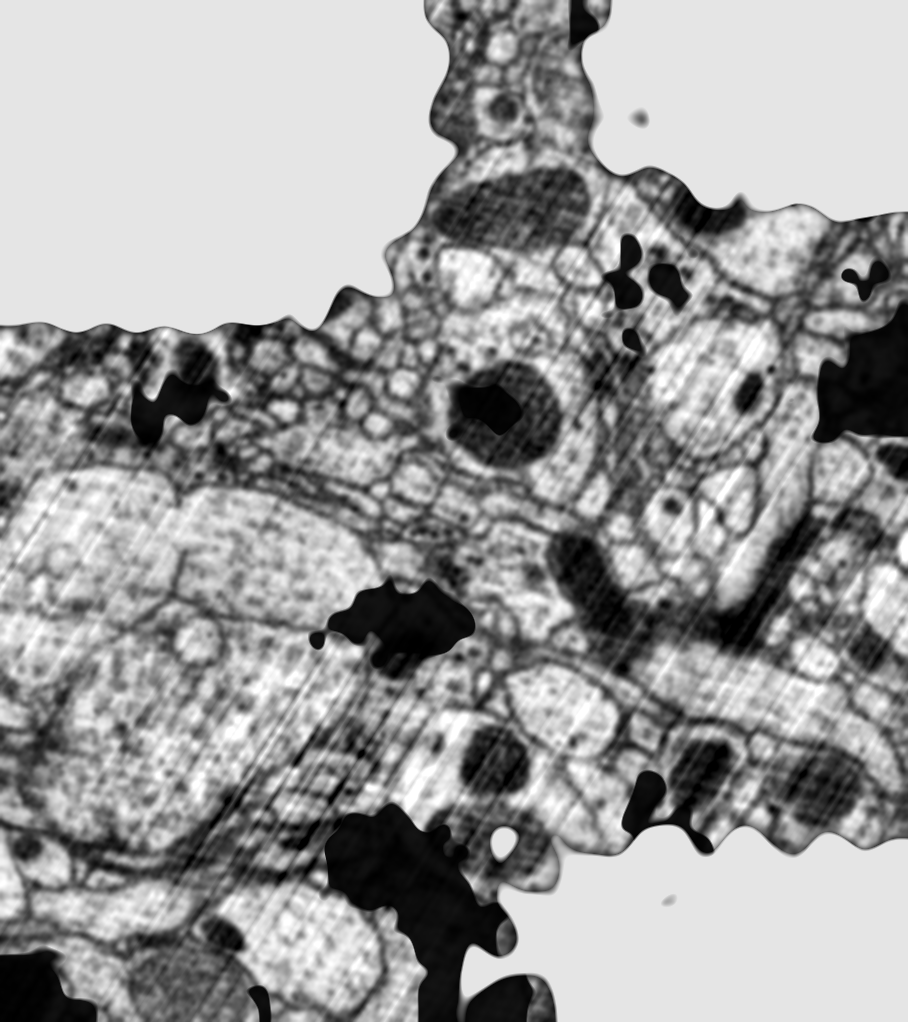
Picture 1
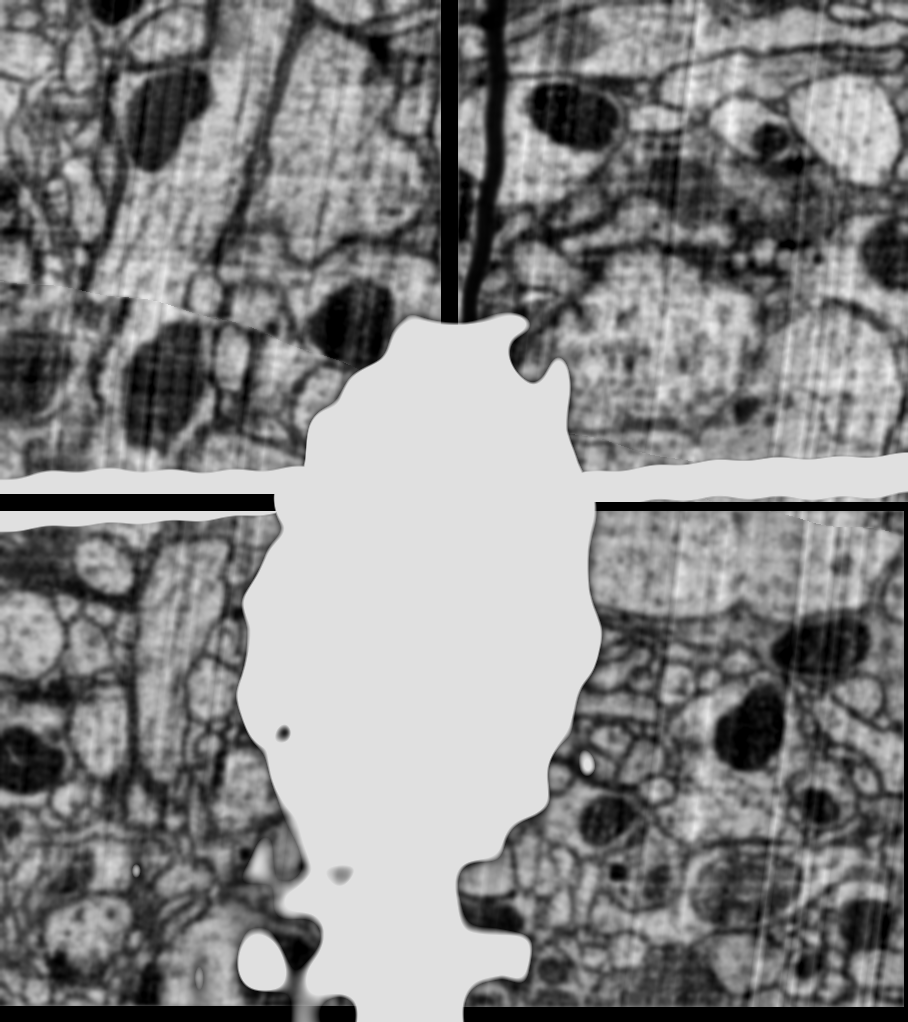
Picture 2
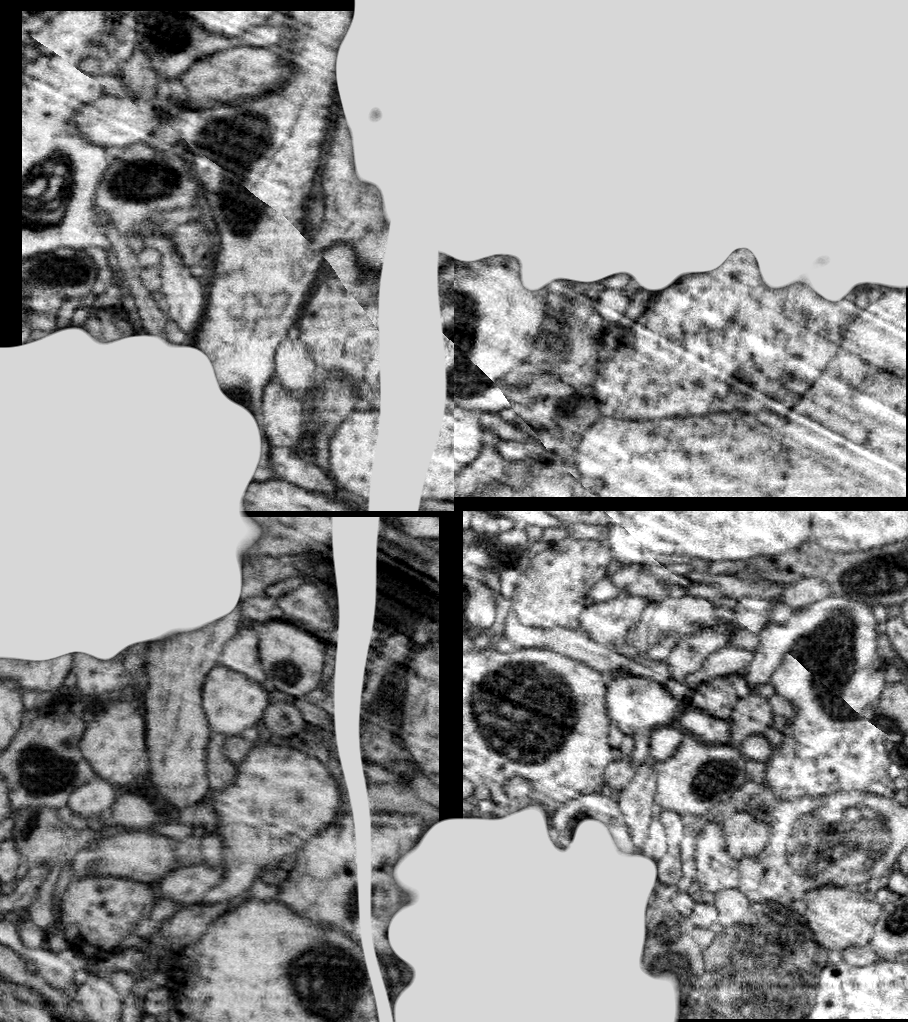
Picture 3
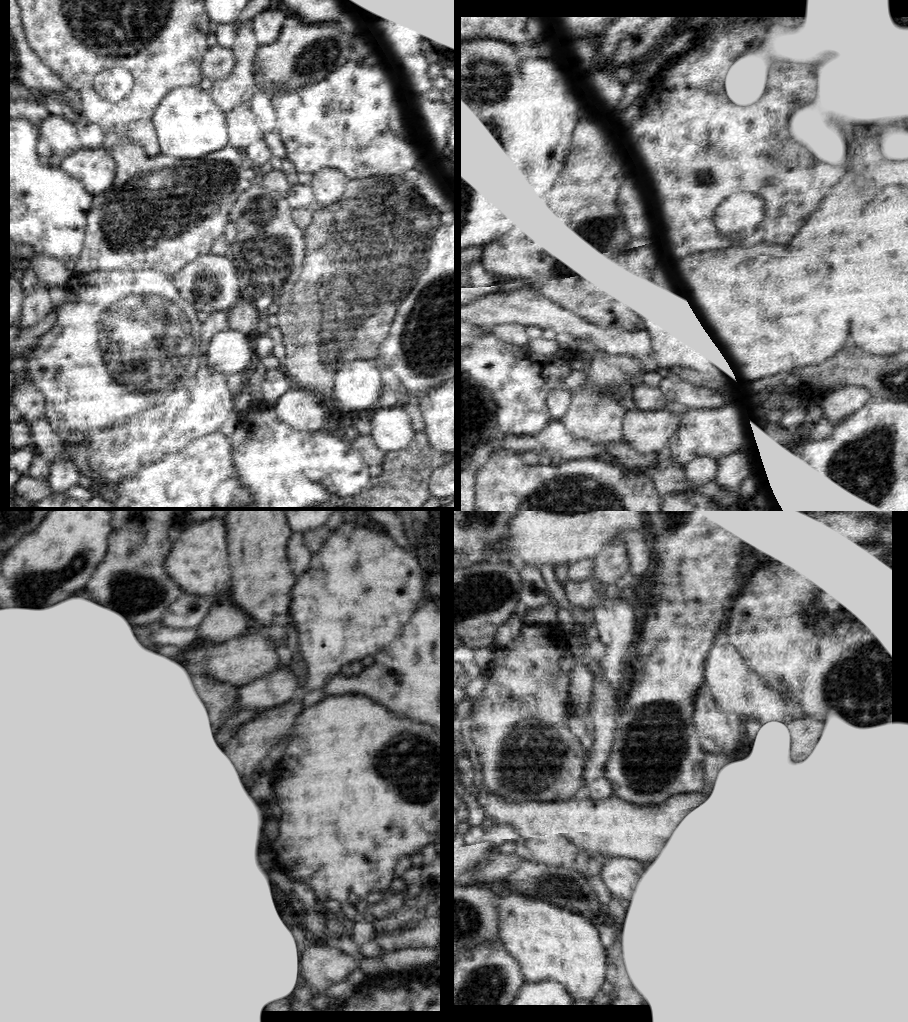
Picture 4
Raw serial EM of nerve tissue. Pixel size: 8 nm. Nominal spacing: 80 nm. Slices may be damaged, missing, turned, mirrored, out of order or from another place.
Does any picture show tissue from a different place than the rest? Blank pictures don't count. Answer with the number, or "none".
none

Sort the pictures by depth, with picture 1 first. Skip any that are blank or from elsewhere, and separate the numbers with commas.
1, 4, 3, 2

